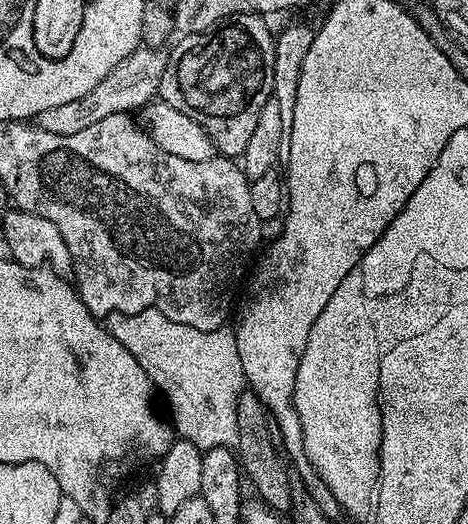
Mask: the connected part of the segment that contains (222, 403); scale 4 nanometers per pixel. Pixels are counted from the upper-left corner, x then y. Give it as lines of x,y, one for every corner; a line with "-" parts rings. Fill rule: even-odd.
147,308
134,314
122,314
111,312
106,318
108,333
134,358
138,358
138,366
146,370
146,374
152,380
153,389
164,395
168,403
167,415
174,429
175,435
182,440
194,442
201,450
212,447
226,447
235,449
238,442
238,391
240,383
245,378
242,370
242,358
238,358
238,342
235,331
225,326
213,332
194,330
194,326
182,326
178,322
170,322
166,314
162,314
157,308

